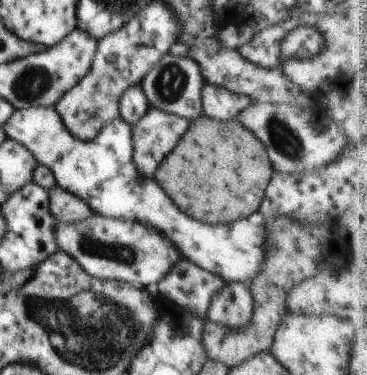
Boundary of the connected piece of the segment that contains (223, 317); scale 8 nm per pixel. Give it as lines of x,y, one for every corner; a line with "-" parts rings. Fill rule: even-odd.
226,282
226,285
214,295
207,320
226,329
244,329
254,315
254,297
248,284

